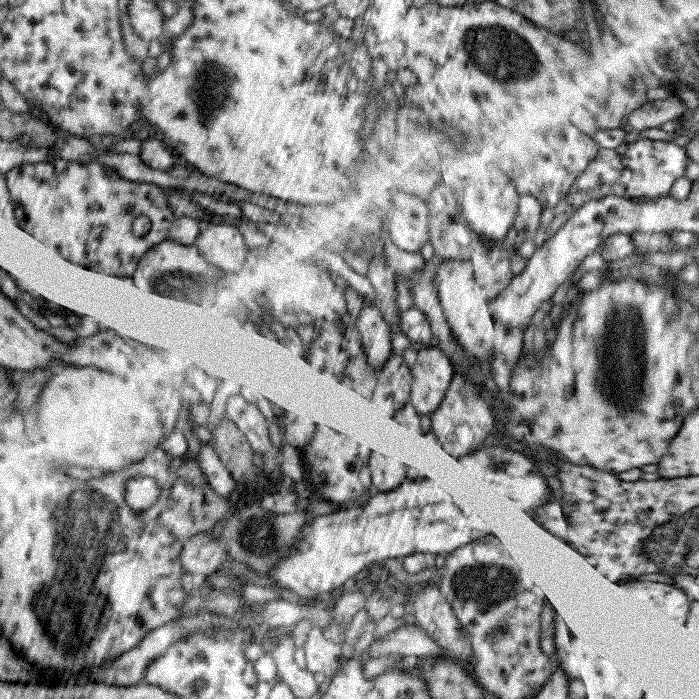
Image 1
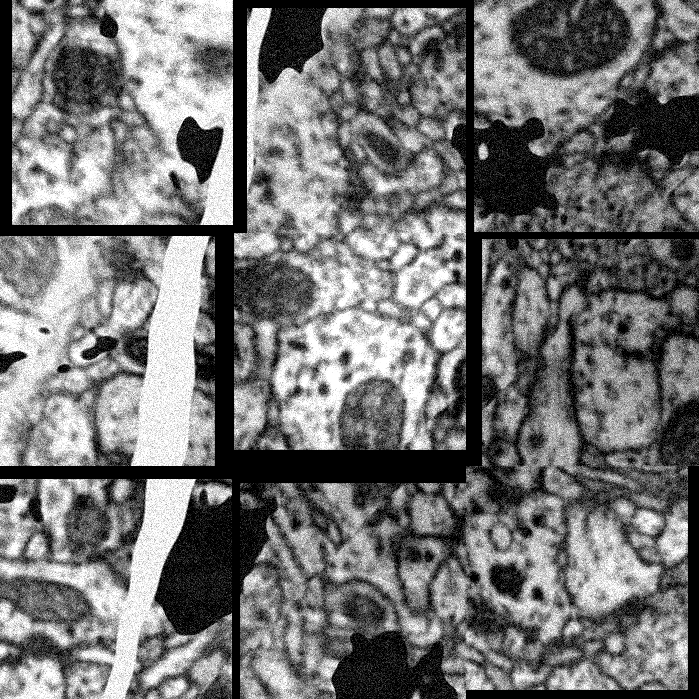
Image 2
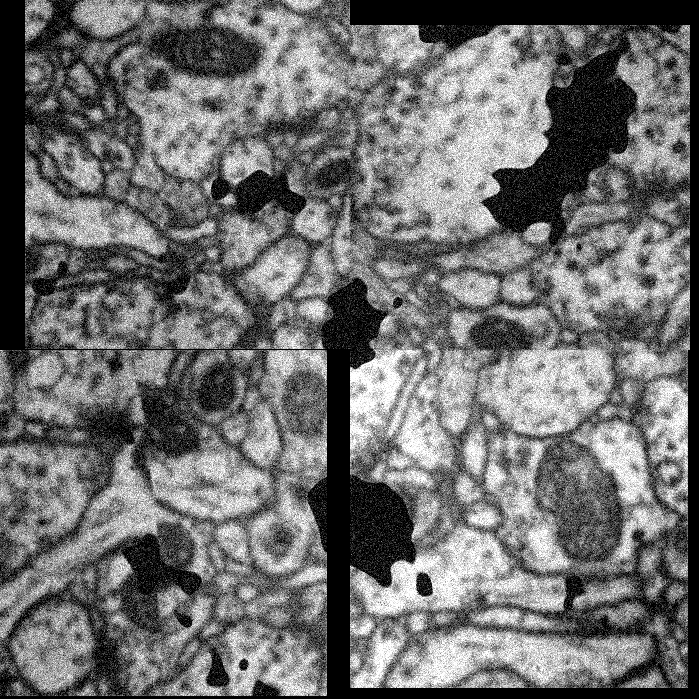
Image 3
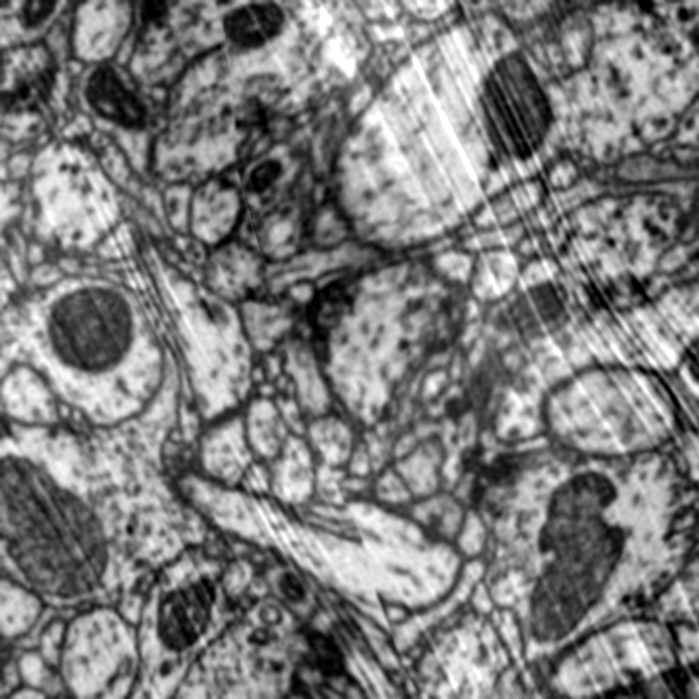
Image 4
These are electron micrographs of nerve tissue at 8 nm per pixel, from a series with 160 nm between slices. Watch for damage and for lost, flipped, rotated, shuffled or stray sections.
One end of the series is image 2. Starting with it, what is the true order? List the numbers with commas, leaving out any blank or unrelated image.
2, 3, 1, 4

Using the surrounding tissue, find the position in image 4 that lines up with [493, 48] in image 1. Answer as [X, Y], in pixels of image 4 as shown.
[249, 26]

